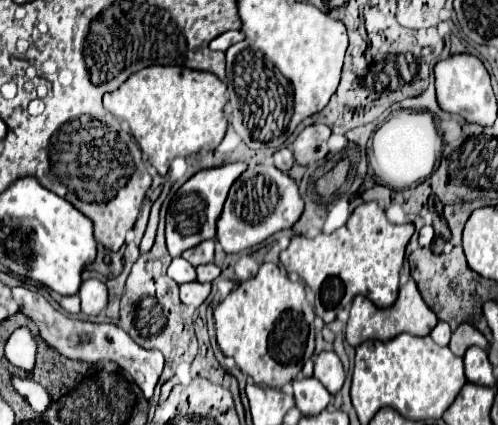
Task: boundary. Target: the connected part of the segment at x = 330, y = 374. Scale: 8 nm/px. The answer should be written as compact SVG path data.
M322 351L314 359L314 377L332 393L336 395L342 389L342 383L346 379L344 367L340 357L334 351Z

